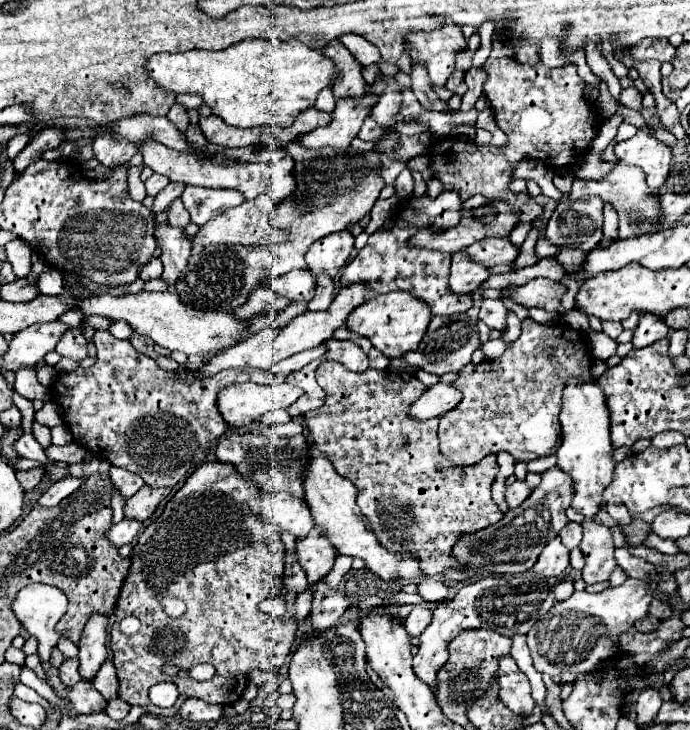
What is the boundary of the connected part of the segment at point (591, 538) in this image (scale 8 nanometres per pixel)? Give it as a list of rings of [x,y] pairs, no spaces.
[[[593,521],[583,523],[583,541],[581,551],[585,555],[585,567],[583,567],[583,581],[585,583],[597,583],[607,581],[613,569],[617,567],[615,561],[615,545],[611,537],[611,529],[605,525],[597,525]]]

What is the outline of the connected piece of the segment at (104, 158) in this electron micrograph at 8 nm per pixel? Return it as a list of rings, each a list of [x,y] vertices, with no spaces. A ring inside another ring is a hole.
[[[97,131],[94,135],[93,153],[101,165],[117,167],[129,163],[131,157],[137,153],[137,147],[125,143],[113,143],[108,135]]]

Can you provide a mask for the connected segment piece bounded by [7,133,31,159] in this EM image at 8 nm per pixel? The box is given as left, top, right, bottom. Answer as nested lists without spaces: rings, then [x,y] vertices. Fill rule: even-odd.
[[[19,133],[19,135],[15,135],[13,139],[9,139],[9,143],[7,143],[7,155],[13,159],[27,143],[29,143],[29,135],[27,133]]]

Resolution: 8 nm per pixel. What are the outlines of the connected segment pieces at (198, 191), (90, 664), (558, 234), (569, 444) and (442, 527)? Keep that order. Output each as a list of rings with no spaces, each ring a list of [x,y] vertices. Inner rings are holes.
[[[187,185],[181,201],[191,215],[191,223],[203,227],[209,219],[221,215],[229,207],[241,205],[245,199],[239,191],[233,189],[207,189],[207,187],[191,187]]]
[[[105,615],[89,617],[79,641],[79,673],[85,681],[93,681],[101,663],[107,659],[107,627]]]
[[[585,197],[561,201],[547,225],[547,241],[557,247],[577,247],[591,251],[603,239],[603,199]]]
[[[569,379],[563,391],[563,407],[559,413],[561,421],[561,447],[557,449],[557,467],[565,471],[573,479],[573,499],[571,505],[575,511],[583,513],[585,519],[591,519],[603,499],[601,493],[611,481],[611,473],[615,467],[613,447],[609,439],[609,411],[605,405],[605,395],[593,381]]]
[[[323,361],[317,367],[317,383],[323,387],[327,397],[319,409],[303,415],[305,425],[311,433],[313,445],[331,459],[335,471],[357,485],[357,503],[361,507],[361,513],[369,519],[373,531],[381,539],[381,545],[393,551],[407,549],[409,553],[417,555],[421,559],[421,569],[425,571],[425,575],[437,575],[447,567],[461,569],[463,565],[451,559],[451,547],[457,543],[459,535],[479,531],[503,517],[503,513],[491,499],[491,483],[499,471],[497,459],[489,455],[469,467],[451,465],[439,453],[439,418],[413,421],[407,415],[407,405],[425,391],[425,385],[409,373],[377,369],[353,373],[341,367],[341,363]]]

